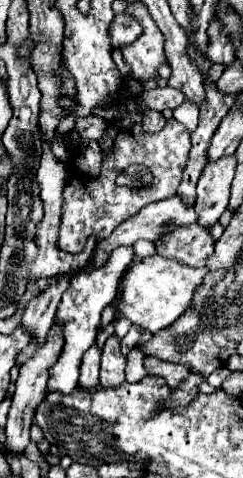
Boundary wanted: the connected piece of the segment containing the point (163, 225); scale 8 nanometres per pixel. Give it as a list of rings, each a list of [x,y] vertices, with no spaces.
[[[171,196],[171,198],[165,198],[165,200],[159,200],[155,204],[147,204],[145,208],[139,210],[139,214],[127,218],[123,224],[119,224],[113,234],[107,238],[107,242],[99,242],[99,250],[97,250],[97,258],[93,258],[93,264],[99,266],[101,260],[107,260],[107,256],[111,254],[111,250],[115,250],[117,246],[133,246],[137,240],[159,240],[165,232],[171,232],[171,230],[177,230],[179,226],[187,226],[187,224],[193,224],[197,222],[197,214],[195,214],[195,208],[193,204],[185,204],[183,198],[179,196]]]

